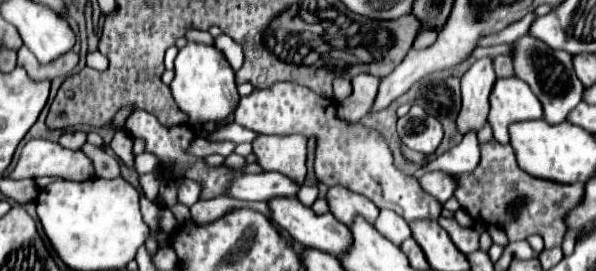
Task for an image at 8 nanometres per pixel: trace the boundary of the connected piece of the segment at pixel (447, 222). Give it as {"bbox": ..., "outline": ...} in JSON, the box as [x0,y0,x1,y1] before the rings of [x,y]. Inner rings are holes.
{"bbox":[438,217,478,253],"outline":[[[438,217],[438,223],[440,227],[444,227],[450,235],[450,239],[454,241],[454,245],[464,253],[472,253],[478,249],[478,233],[474,229],[466,229],[466,227],[460,227],[456,223],[454,217]]]}

